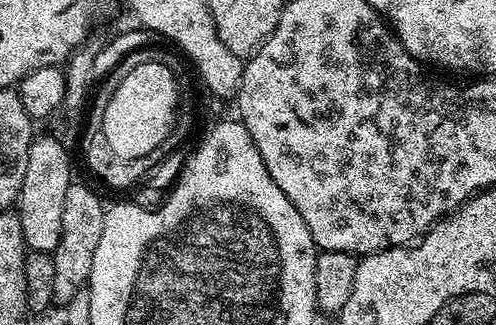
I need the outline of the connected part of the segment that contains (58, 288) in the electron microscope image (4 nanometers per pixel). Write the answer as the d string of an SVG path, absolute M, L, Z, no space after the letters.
M74 181L70 189L66 189L66 202L62 209L62 237L58 241L58 249L51 252L54 261L53 304L66 305L74 301L80 291L85 290L90 269L94 265L94 253L102 237L105 210L106 203L103 203L86 184Z

